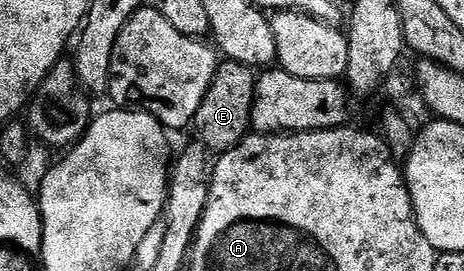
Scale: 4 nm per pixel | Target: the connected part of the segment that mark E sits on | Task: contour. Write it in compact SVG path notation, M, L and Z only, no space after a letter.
M228 59L219 63L212 86L208 86L208 94L204 94L204 102L200 102L200 110L196 110L192 121L193 131L198 131L197 143L206 147L207 153L221 154L232 150L251 131L255 79L255 69L246 64Z

